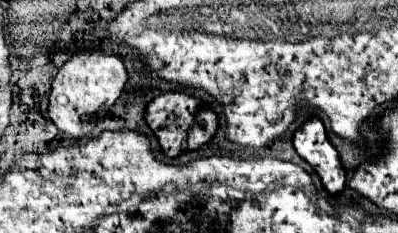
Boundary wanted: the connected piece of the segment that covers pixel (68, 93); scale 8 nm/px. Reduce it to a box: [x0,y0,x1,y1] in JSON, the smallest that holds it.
[49,50,127,138]

